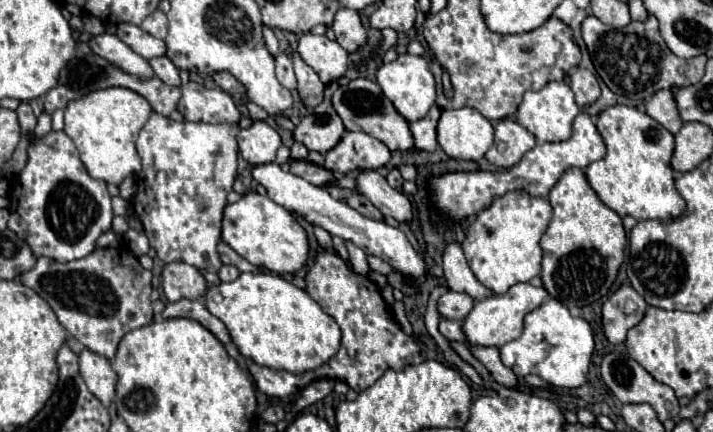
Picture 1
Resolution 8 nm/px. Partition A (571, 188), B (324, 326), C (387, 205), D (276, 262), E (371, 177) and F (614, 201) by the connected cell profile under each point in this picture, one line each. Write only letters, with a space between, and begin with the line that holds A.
A
B
C E
D
F

